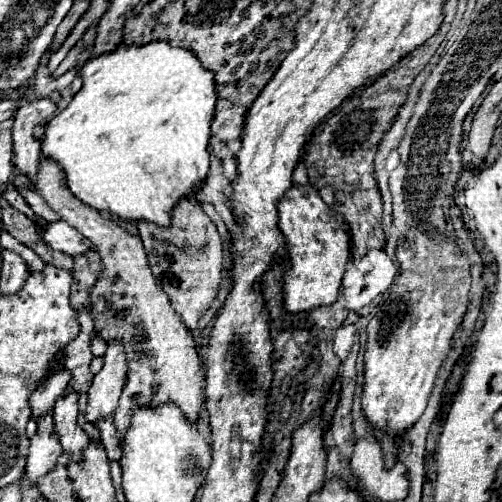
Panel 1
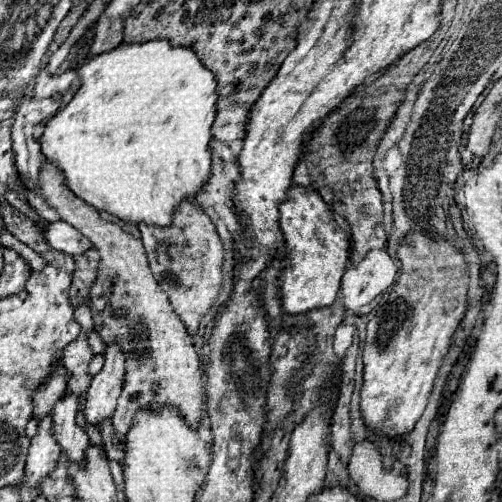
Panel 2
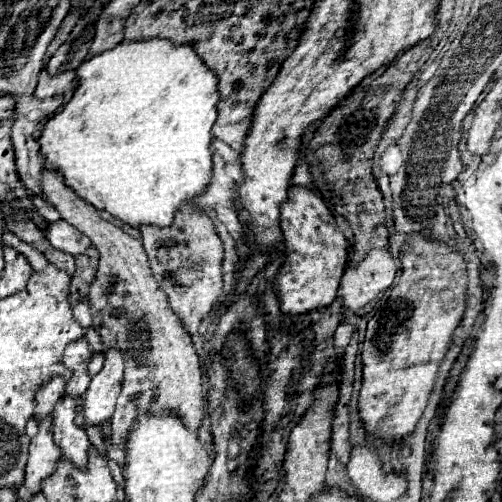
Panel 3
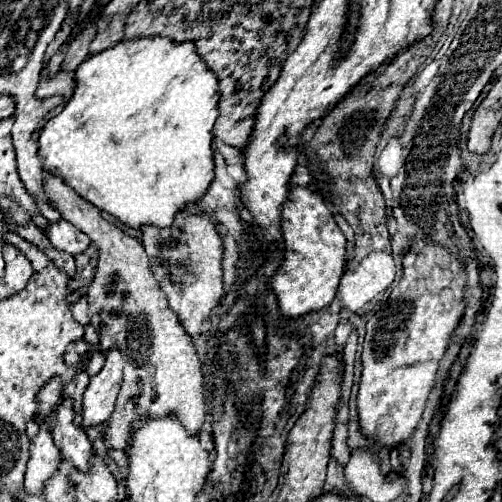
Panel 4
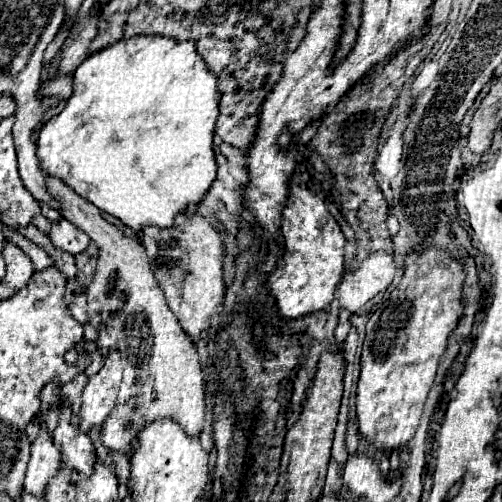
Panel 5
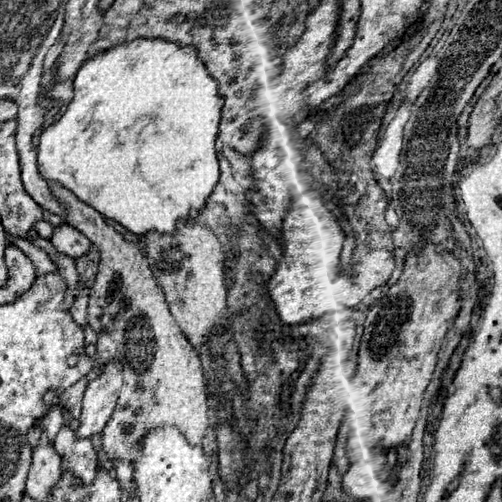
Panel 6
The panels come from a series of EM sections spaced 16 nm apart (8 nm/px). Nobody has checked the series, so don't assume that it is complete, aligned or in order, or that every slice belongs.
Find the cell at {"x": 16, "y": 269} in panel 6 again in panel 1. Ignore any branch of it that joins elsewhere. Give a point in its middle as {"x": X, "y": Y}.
{"x": 15, "y": 272}

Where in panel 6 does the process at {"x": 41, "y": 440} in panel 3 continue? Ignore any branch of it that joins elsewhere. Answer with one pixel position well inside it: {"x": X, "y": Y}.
{"x": 44, "y": 473}

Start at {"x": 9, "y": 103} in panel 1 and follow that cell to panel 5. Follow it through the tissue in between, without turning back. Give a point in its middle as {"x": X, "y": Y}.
{"x": 5, "y": 107}

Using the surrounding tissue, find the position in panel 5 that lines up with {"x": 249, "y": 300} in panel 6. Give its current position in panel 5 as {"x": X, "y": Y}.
{"x": 248, "y": 295}

